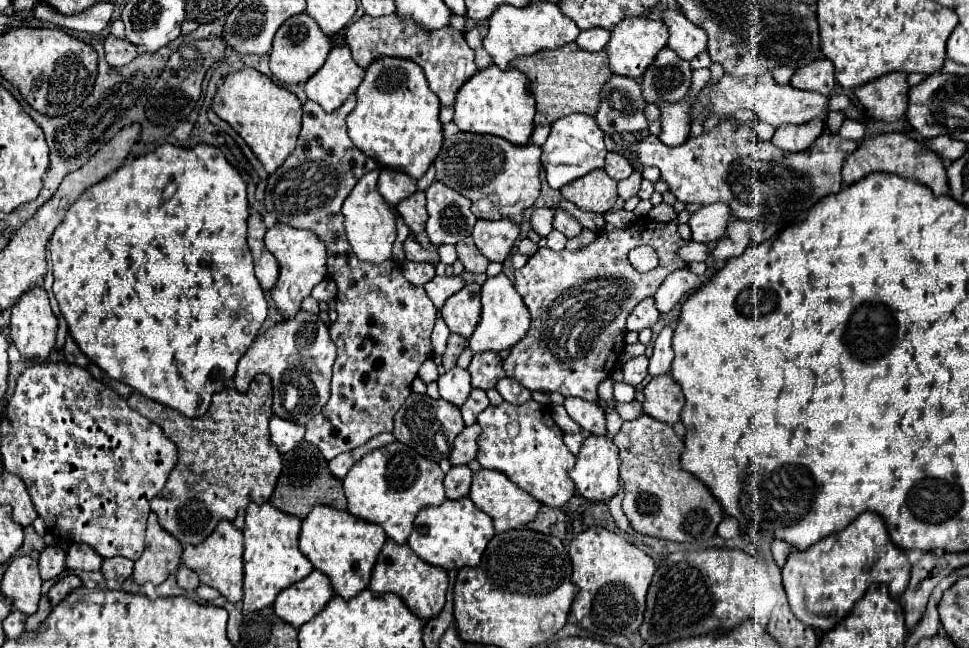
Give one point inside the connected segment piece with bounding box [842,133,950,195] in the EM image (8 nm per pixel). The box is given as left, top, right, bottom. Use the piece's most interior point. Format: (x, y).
(895, 153)

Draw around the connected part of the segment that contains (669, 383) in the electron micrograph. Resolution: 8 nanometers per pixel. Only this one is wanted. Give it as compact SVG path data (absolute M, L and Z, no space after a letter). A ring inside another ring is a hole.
M660 375L644 387L644 413L656 421L674 425L680 421L684 397L680 385L670 375Z

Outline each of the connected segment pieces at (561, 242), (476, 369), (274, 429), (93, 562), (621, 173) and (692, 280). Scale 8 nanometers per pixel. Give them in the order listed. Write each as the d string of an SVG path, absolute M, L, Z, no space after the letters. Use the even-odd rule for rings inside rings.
M554 229L554 231L548 235L548 239L546 239L546 241L548 241L548 247L550 247L552 251L560 251L560 249L564 249L564 245L566 245L566 241L568 241L568 239L566 239L560 231L556 231L556 229Z
M494 351L474 355L468 371L472 375L472 387L484 389L484 391L492 389L500 379L506 377L502 369L502 357Z
M280 417L270 419L270 439L276 443L280 453L290 451L294 445L298 445L304 439L304 425L296 425L294 421L284 421Z
M72 543L66 555L66 567L68 569L80 569L80 571L100 571L102 557L90 549L84 543Z
M608 153L606 157L606 165L604 165L604 171L608 173L608 177L612 177L614 181L620 181L620 179L626 179L632 175L632 165L618 153Z
M680 269L670 273L654 295L656 309L660 313L668 313L680 301L680 297L686 295L690 289L698 287L698 283L700 283L698 275L694 275L690 269Z

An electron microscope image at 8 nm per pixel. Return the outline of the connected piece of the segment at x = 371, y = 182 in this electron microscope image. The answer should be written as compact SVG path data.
M380 169L366 173L356 183L356 189L346 197L346 201L342 205L348 241L354 249L354 253L358 255L358 259L370 261L370 263L382 263L382 261L390 259L392 243L396 239L396 211L380 197L380 193L376 189L378 175L380 175Z

